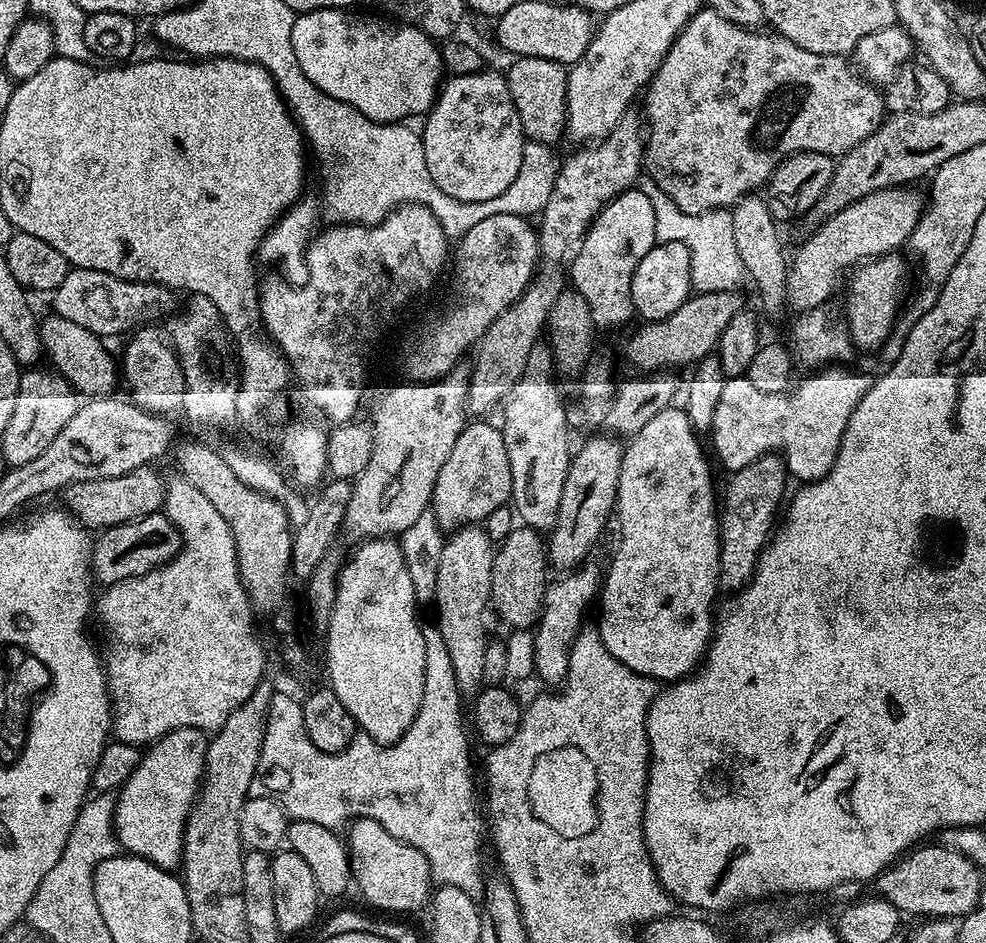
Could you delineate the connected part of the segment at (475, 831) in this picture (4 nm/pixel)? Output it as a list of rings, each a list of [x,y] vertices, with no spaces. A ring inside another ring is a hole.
[[[426,648],[424,651],[424,696],[416,705],[416,717],[414,722],[402,733],[400,739],[391,742],[377,742],[370,739],[366,734],[357,735],[349,748],[342,752],[323,752],[310,742],[310,738],[304,729],[302,722],[302,704],[297,697],[287,696],[281,692],[276,692],[270,702],[268,711],[268,721],[264,727],[264,741],[260,751],[260,761],[256,776],[252,780],[252,787],[261,796],[270,796],[282,805],[285,812],[292,820],[305,820],[306,822],[318,822],[318,826],[326,826],[333,830],[347,829],[353,818],[374,819],[380,822],[394,836],[412,847],[416,847],[429,860],[429,868],[432,871],[432,879],[437,885],[449,884],[458,886],[458,890],[466,890],[471,896],[479,897],[484,891],[486,875],[480,869],[480,835],[484,832],[484,820],[480,817],[480,812],[476,809],[476,784],[472,781],[472,760],[468,757],[468,736],[464,733],[464,728],[460,725],[460,703],[462,697],[460,687],[454,678],[454,666],[444,668],[444,651],[446,648]]]

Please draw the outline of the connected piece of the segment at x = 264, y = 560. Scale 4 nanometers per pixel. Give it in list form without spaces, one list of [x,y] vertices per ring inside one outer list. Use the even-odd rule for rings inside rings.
[[[198,440],[180,442],[174,448],[179,473],[213,504],[222,518],[226,518],[234,534],[236,554],[240,558],[240,581],[244,583],[248,597],[256,606],[274,603],[283,594],[284,583],[290,580],[293,533],[290,528],[288,532],[289,509],[274,498],[246,486],[246,482],[240,481],[234,470],[226,466],[223,455],[219,451],[216,453],[210,445]]]

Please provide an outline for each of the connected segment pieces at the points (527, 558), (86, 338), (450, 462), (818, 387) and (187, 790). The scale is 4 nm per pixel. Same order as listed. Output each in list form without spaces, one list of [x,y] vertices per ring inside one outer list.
[[[513,527],[511,534],[499,541],[492,558],[491,611],[496,611],[509,624],[509,629],[531,629],[544,609],[544,595],[550,583],[548,572],[550,561],[545,537],[535,528]]]
[[[55,314],[39,321],[40,342],[45,357],[52,359],[51,367],[59,375],[63,376],[77,393],[85,397],[107,397],[112,387],[118,380],[118,360],[108,353],[108,348],[103,339],[95,336],[90,330],[82,330],[75,322],[69,322],[66,318]]]
[[[476,418],[473,422],[465,423],[462,434],[458,434],[458,442],[454,442],[454,450],[450,450],[450,458],[446,458],[446,466],[442,466],[442,470],[438,473],[438,482],[434,482],[434,494],[432,495],[432,502],[430,510],[436,515],[436,520],[440,524],[441,529],[455,530],[461,526],[476,526],[483,522],[488,515],[494,510],[505,507],[512,498],[512,479],[510,478],[510,458],[506,454],[506,442],[504,441],[503,431],[499,427],[496,428],[492,424],[487,424],[487,419]]]
[[[848,366],[821,367],[819,370],[813,371],[816,372],[813,376],[806,377],[800,385],[797,383],[791,390],[783,393],[784,424],[772,424],[773,397],[758,390],[746,378],[725,379],[722,386],[722,398],[718,398],[718,407],[714,410],[710,439],[712,439],[716,454],[727,471],[726,473],[736,473],[768,453],[775,453],[782,454],[787,471],[793,477],[796,475],[800,482],[821,480],[823,476],[828,475],[828,471],[838,458],[838,450],[842,446],[846,426],[870,387],[869,377],[864,377],[860,372],[851,372],[850,369],[844,367]]]
[[[176,728],[161,736],[141,755],[138,766],[116,796],[116,839],[125,853],[141,856],[154,866],[176,870],[181,867],[184,854],[184,827],[196,797],[200,795],[200,785],[204,779],[204,759],[208,753],[209,737],[197,728]]]

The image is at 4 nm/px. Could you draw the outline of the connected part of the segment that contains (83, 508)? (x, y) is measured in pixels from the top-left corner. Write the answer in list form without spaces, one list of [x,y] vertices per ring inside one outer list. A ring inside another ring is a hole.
[[[147,466],[134,469],[122,477],[102,478],[101,480],[78,481],[63,489],[63,503],[85,528],[103,530],[116,524],[125,524],[138,518],[161,511],[164,507],[165,477],[155,472],[155,467]],[[96,528],[96,529],[95,529]]]

